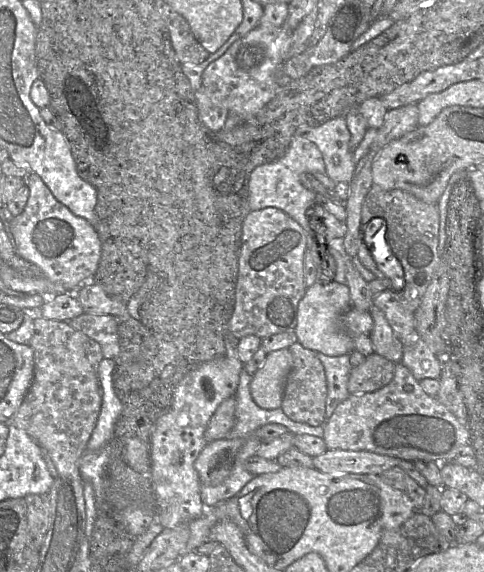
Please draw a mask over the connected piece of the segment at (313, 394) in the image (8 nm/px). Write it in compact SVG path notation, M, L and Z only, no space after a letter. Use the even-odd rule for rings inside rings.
M298 342L289 348L292 355L291 370L286 378L280 409L294 422L309 426L322 426L325 423L325 405L327 385L324 368L317 358L317 353L303 348Z

